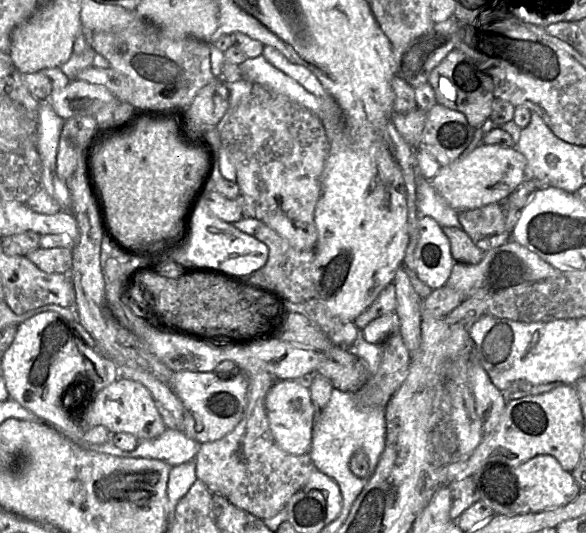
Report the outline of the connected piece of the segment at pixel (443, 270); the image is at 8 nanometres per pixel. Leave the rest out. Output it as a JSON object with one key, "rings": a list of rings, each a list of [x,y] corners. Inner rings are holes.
{"rings":[[[421,216],[419,237],[414,251],[415,272],[432,290],[446,285],[456,263],[451,253],[450,240],[437,221]]]}

